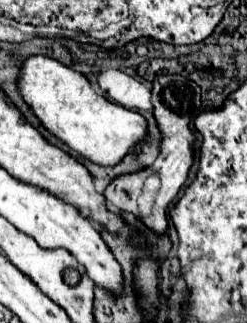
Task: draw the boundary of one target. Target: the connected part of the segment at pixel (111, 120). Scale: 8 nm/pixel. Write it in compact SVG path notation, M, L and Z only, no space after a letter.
M47 55L25 59L17 75L17 89L41 125L91 163L115 167L149 135L147 119L141 113L109 101L93 89L91 81L83 73Z

